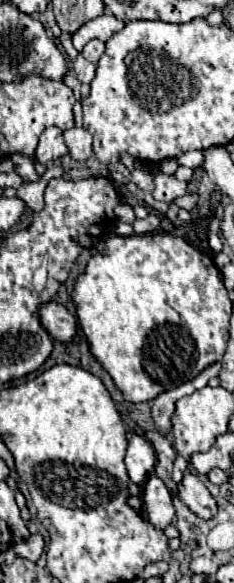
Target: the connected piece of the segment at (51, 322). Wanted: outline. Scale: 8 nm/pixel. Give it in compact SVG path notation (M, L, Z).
M46 302L38 310L40 324L46 328L46 332L58 340L58 342L74 342L76 340L76 320L74 316L58 302Z

